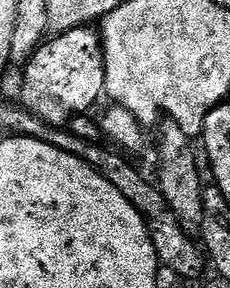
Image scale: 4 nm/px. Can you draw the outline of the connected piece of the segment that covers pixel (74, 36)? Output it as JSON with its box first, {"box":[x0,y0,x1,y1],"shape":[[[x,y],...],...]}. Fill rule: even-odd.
{"box":[19,26,105,127],"shape":[[[91,26],[75,27],[41,43],[31,59],[23,64],[22,71],[24,71],[24,80],[20,83],[19,102],[30,113],[34,113],[34,117],[42,117],[42,121],[55,127],[68,125],[76,115],[91,112],[91,107],[99,101],[100,95],[102,99],[105,94],[104,48],[100,42],[99,34]]]}

